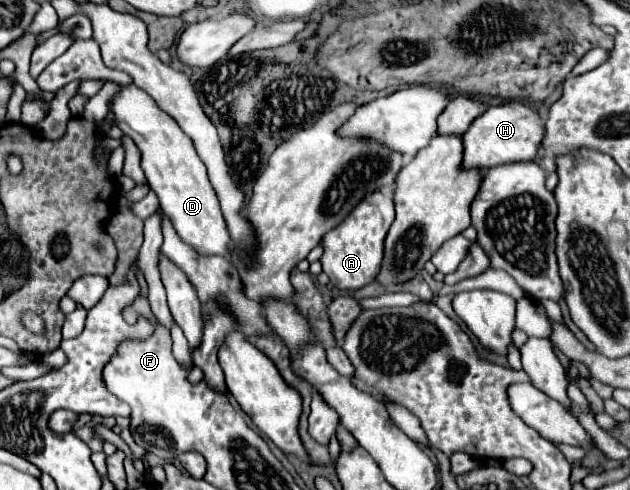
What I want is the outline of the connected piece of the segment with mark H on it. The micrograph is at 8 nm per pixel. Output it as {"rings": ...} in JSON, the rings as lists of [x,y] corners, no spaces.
{"rings":[[[509,102],[503,106],[491,106],[485,114],[477,116],[463,136],[463,162],[461,170],[479,170],[481,174],[491,166],[503,166],[509,162],[529,162],[537,156],[543,140],[541,116],[519,104]]]}

